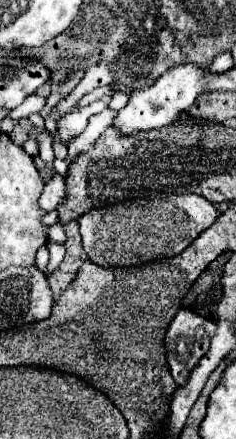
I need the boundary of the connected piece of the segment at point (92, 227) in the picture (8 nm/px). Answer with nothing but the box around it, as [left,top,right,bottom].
[79,194,219,266]

